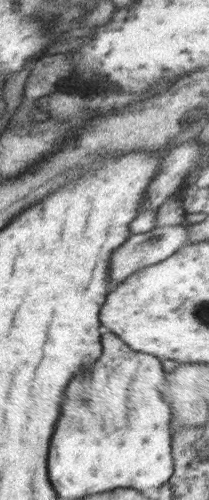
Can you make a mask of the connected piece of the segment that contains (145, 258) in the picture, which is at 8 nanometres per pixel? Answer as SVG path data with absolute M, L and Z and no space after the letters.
M182 225L156 227L142 234L130 235L110 256L108 277L111 289L136 270L170 257L187 243L188 229Z

